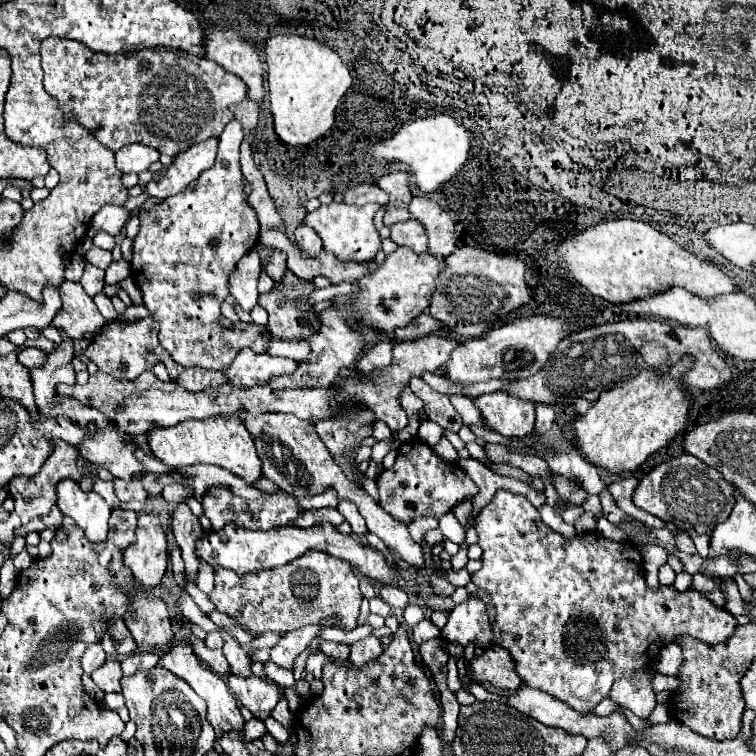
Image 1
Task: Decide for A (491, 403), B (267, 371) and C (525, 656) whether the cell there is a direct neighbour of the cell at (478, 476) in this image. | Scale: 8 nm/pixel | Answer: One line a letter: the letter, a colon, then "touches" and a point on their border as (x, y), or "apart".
A: apart
B: apart
C: touches (513, 492)

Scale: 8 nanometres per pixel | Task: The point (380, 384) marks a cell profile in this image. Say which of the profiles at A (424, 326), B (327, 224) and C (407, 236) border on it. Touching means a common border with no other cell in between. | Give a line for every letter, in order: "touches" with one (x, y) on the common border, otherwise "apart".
A: touches (415, 338)
B: apart
C: apart

